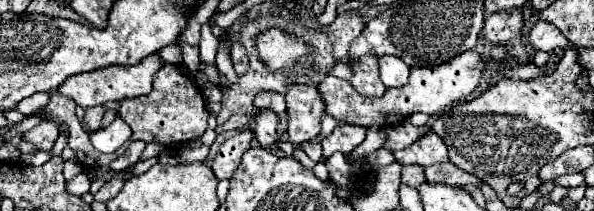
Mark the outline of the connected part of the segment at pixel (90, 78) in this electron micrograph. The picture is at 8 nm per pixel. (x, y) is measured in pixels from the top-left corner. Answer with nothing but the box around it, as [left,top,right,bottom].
[58,55,164,109]

